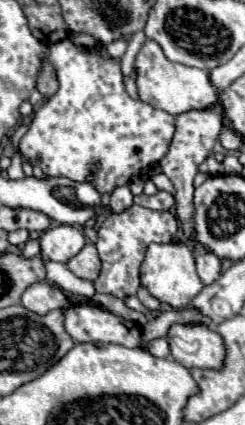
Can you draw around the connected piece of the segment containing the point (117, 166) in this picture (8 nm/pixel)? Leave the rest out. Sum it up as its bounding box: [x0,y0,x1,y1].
[18,38,174,194]

